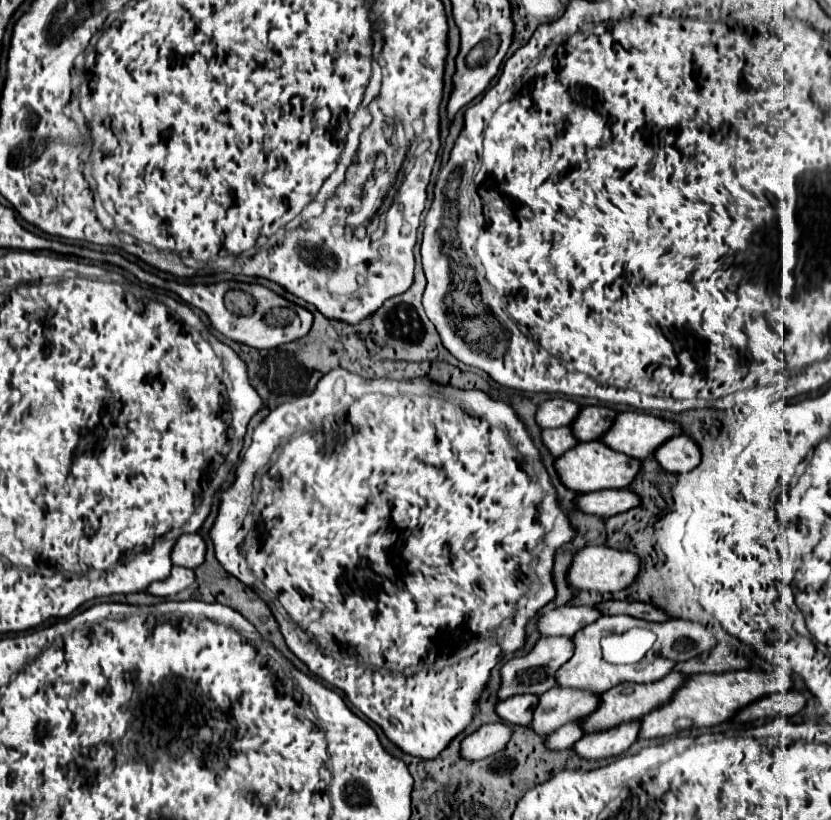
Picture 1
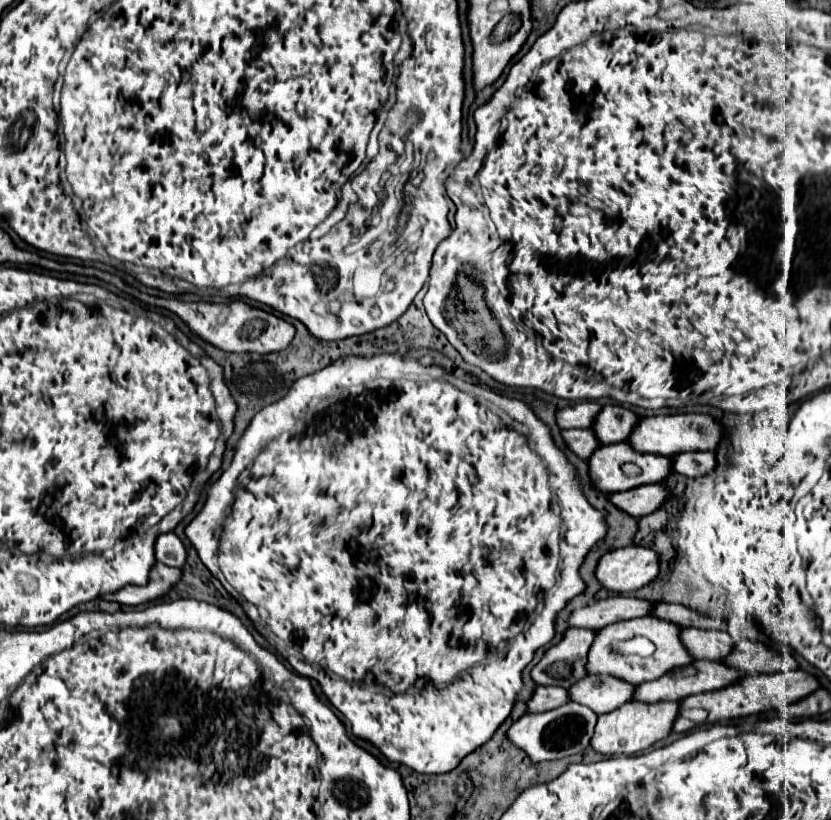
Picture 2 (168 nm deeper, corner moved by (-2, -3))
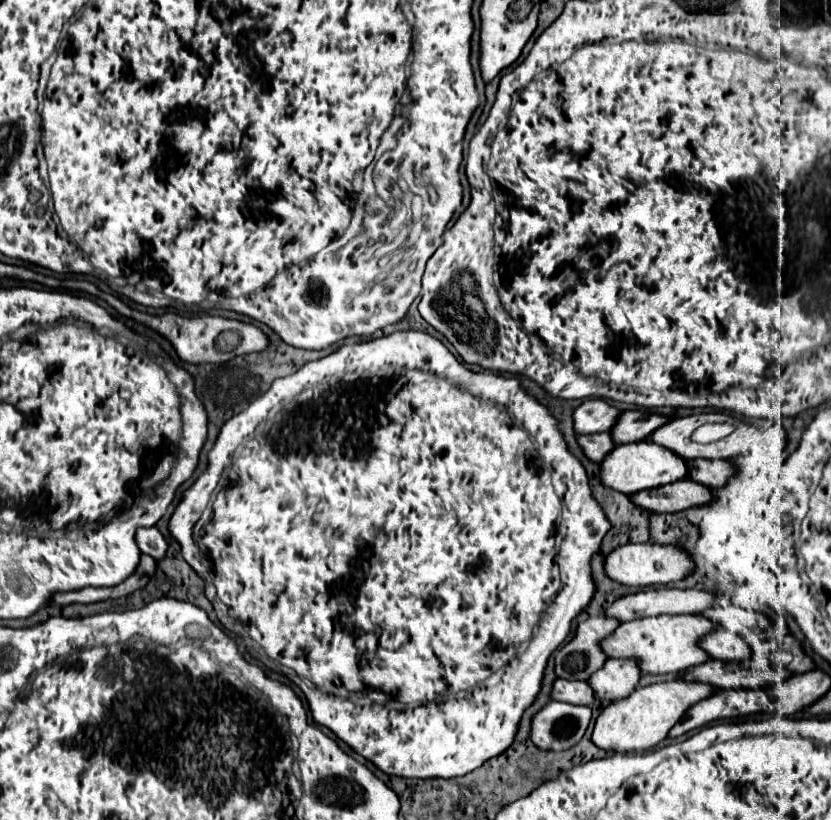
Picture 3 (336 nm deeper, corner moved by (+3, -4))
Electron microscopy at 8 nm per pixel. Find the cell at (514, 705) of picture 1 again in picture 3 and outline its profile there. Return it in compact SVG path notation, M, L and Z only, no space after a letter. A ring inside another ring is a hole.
M555 680L551 688L551 698L569 702L569 704L593 704L593 690L587 682L571 682L571 680Z

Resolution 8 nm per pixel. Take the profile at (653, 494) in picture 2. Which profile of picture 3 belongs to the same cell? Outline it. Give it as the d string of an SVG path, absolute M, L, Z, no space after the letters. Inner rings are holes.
M683 478L673 484L635 492L631 494L631 500L635 500L639 508L647 508L647 512L679 512L707 504L711 500L711 488Z

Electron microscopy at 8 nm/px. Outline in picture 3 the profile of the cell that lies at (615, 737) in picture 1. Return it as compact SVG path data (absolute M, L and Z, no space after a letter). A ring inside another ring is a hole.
M671 680L671 682L659 682L645 688L635 688L631 696L609 704L595 720L593 730L593 742L597 748L603 748L607 752L643 752L657 746L661 740L667 738L673 724L683 716L683 712L697 704L699 700L713 694L713 688L699 682L683 682L683 680Z

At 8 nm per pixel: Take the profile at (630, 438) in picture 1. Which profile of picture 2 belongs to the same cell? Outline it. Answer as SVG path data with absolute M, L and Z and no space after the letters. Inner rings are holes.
M682 413L682 415L658 415L658 417L646 417L642 419L632 435L630 435L630 445L640 451L640 453L656 453L664 457L674 457L684 451L714 451L718 443L722 441L724 427L712 417L704 413ZM692 423L698 423L704 427L704 431L694 431Z

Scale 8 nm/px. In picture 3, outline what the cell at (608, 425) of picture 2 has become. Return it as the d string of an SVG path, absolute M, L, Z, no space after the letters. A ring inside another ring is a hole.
M627 410L621 412L615 426L609 430L615 444L627 444L627 442L641 442L645 440L653 430L657 430L661 424L665 424L669 418L641 412L641 410Z

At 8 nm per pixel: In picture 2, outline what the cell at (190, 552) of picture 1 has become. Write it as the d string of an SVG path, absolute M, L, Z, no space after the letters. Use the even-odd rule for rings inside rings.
M174 533L158 535L154 547L156 547L154 549L156 561L162 561L162 563L178 567L178 569L186 563L186 549L184 549L182 541Z

